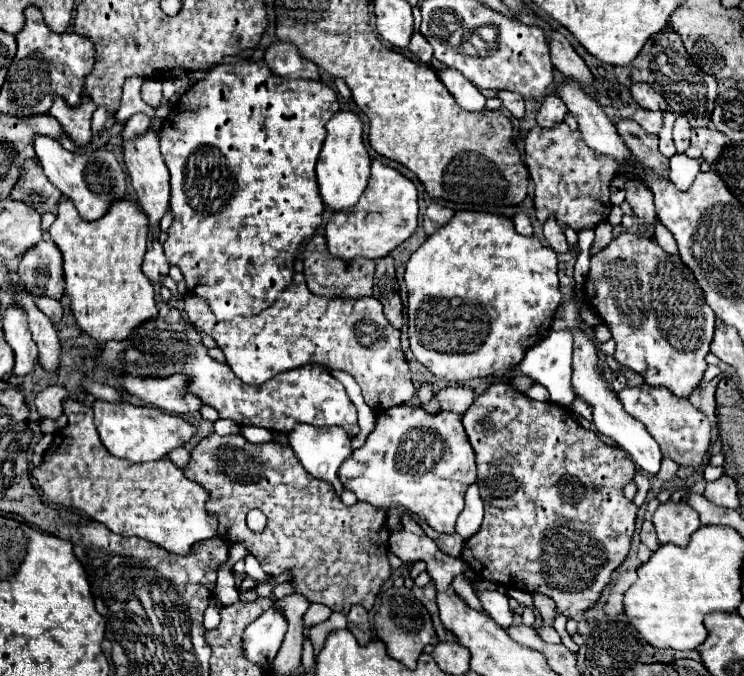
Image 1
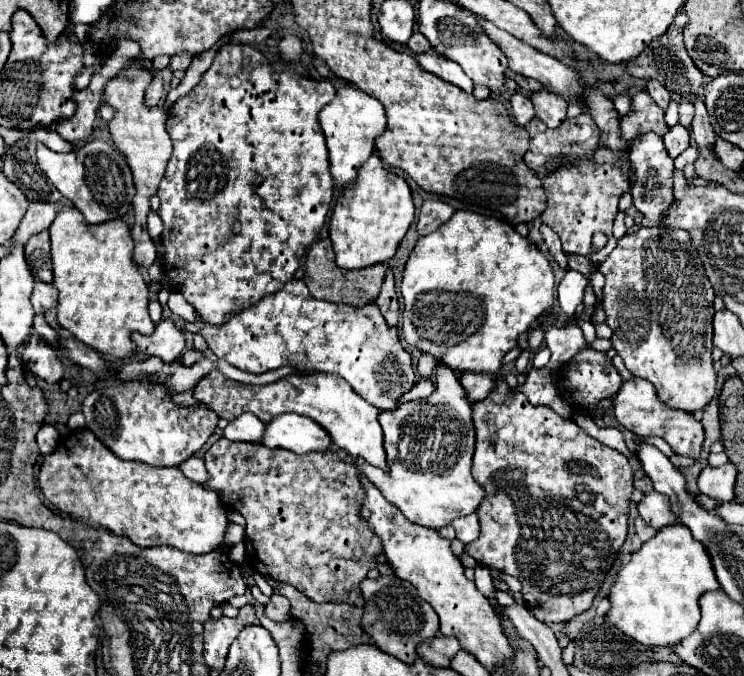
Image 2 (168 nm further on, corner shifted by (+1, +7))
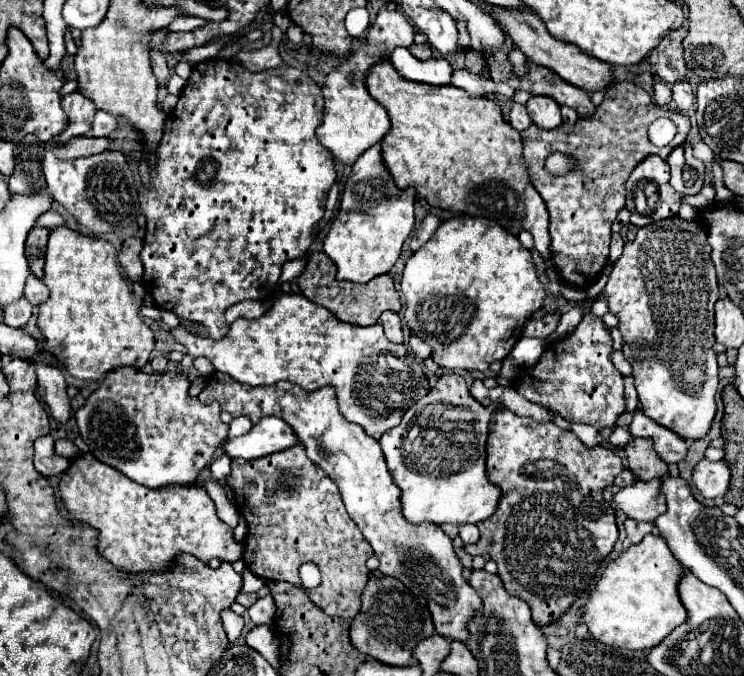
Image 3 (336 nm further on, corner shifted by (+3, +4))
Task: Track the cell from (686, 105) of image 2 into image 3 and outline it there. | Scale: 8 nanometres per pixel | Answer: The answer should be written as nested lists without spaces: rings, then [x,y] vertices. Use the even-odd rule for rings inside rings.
[[[677,82],[677,84],[673,84],[673,100],[677,102],[677,108],[679,108],[679,112],[687,112],[689,108],[691,108],[691,104],[693,104],[693,88],[689,86],[689,82]]]

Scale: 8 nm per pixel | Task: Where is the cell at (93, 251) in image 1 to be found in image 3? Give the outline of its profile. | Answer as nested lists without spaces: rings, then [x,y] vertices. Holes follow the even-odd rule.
[[[65,226],[51,230],[45,254],[43,284],[51,294],[47,302],[39,304],[37,328],[43,334],[45,350],[57,360],[57,364],[65,366],[71,376],[79,380],[101,380],[107,372],[121,366],[143,368],[149,362],[149,356],[155,348],[155,336],[139,316],[146,292],[140,284],[133,290],[127,288],[121,268],[117,266],[117,250],[109,242],[83,236]]]

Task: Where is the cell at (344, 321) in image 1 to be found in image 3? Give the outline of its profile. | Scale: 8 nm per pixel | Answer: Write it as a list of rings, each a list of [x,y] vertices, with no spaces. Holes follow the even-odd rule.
[[[285,294],[281,296],[261,318],[257,320],[245,320],[239,318],[231,324],[229,332],[221,340],[209,340],[199,338],[195,334],[189,334],[183,326],[177,326],[171,330],[173,338],[187,348],[189,356],[205,356],[211,360],[213,368],[217,372],[229,374],[237,382],[249,384],[249,386],[263,386],[263,384],[275,384],[279,380],[289,380],[299,384],[305,392],[319,390],[323,386],[333,386],[335,396],[339,400],[339,412],[345,416],[345,420],[359,424],[379,440],[389,428],[397,426],[403,418],[403,414],[413,408],[413,404],[423,398],[429,392],[429,382],[425,378],[425,372],[421,370],[419,362],[413,360],[413,356],[407,352],[403,344],[391,344],[381,324],[373,324],[367,328],[345,324],[337,320],[327,308],[321,308],[319,304],[313,304],[311,300],[305,300],[301,294]]]

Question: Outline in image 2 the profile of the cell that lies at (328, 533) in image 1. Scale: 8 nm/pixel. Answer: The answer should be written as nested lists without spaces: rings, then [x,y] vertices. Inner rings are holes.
[[[225,437],[217,439],[211,449],[205,453],[205,467],[207,467],[207,473],[209,473],[209,481],[203,483],[203,487],[207,489],[215,489],[219,493],[219,497],[223,499],[223,505],[227,507],[227,511],[237,511],[245,517],[247,521],[247,527],[245,527],[245,547],[247,547],[247,563],[257,571],[261,573],[263,577],[271,577],[275,581],[283,581],[283,583],[289,583],[293,585],[295,589],[299,589],[301,593],[305,593],[309,599],[313,599],[315,603],[351,603],[351,605],[359,605],[363,607],[365,601],[363,601],[363,593],[359,589],[359,583],[367,577],[369,569],[375,569],[377,567],[377,555],[383,553],[383,543],[379,541],[379,537],[375,537],[375,533],[371,533],[371,527],[367,525],[367,521],[363,521],[363,515],[361,515],[361,505],[363,505],[363,499],[365,499],[365,491],[363,491],[363,485],[359,481],[359,473],[353,469],[351,463],[345,463],[345,461],[339,461],[337,459],[337,453],[335,451],[327,451],[327,453],[307,453],[305,455],[305,465],[303,465],[303,457],[301,455],[295,455],[291,451],[285,451],[285,449],[267,449],[265,445],[261,443],[247,443],[247,441],[229,441]]]

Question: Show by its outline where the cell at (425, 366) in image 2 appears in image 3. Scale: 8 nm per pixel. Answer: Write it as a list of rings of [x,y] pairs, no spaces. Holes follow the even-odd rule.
[[[411,336],[411,340],[409,340],[409,346],[411,346],[411,350],[413,350],[413,354],[419,358],[419,360],[425,360],[425,358],[429,358],[429,354],[431,354],[431,348],[421,340],[421,338],[417,338],[417,336]]]

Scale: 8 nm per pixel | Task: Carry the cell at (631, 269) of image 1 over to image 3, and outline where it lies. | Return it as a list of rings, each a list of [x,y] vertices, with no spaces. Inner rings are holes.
[[[681,216],[643,226],[637,232],[635,242],[627,242],[623,256],[611,266],[601,294],[609,300],[609,312],[619,316],[619,330],[625,340],[623,354],[633,366],[643,414],[673,430],[683,440],[701,440],[707,436],[715,418],[715,394],[719,384],[717,356],[713,352],[713,306],[719,298],[719,286],[705,226],[681,220]]]

